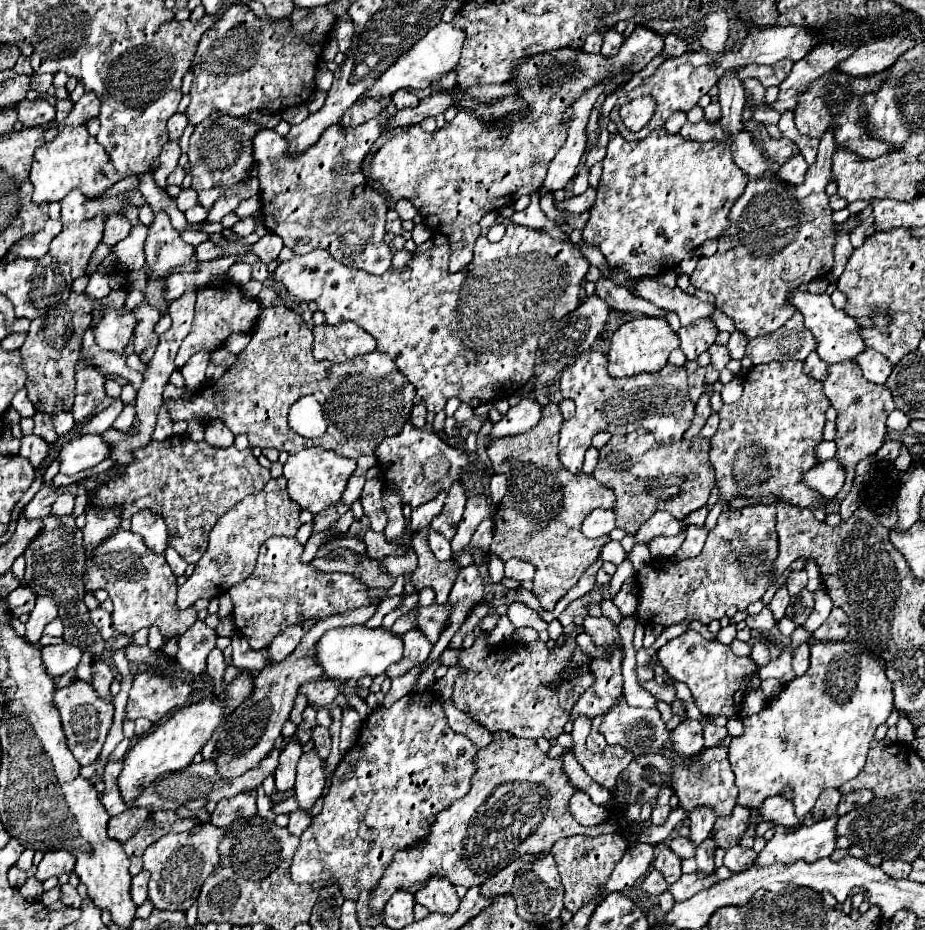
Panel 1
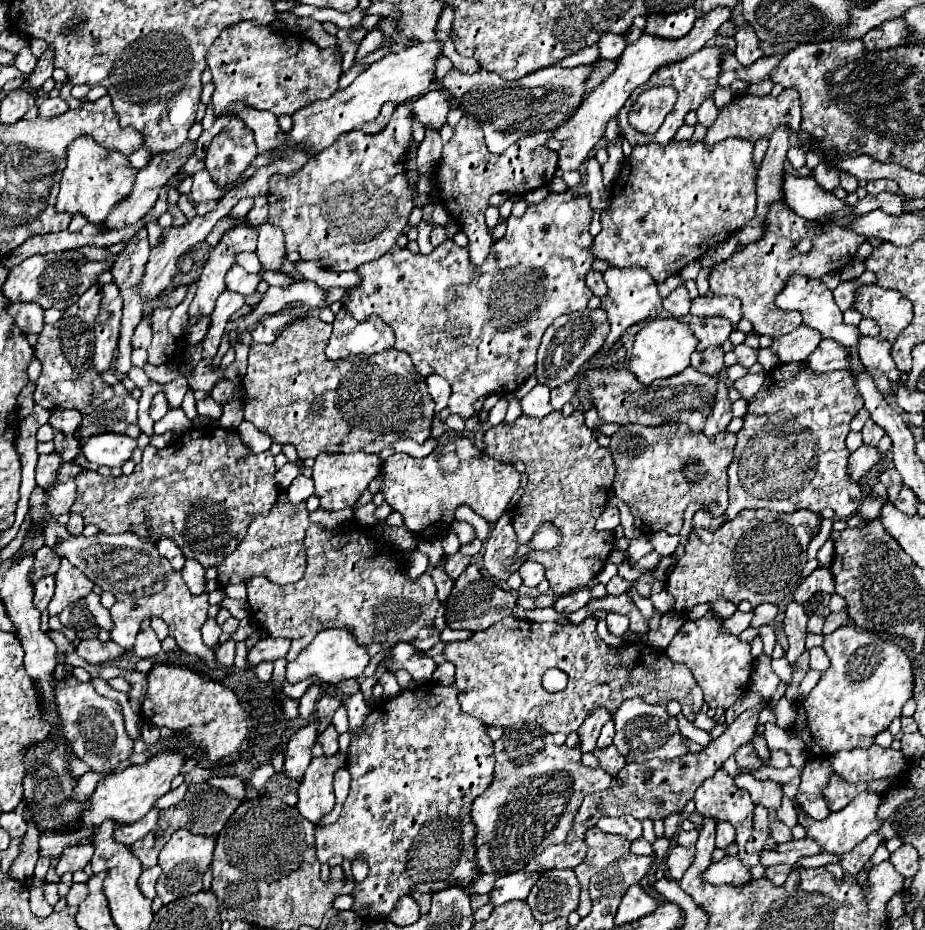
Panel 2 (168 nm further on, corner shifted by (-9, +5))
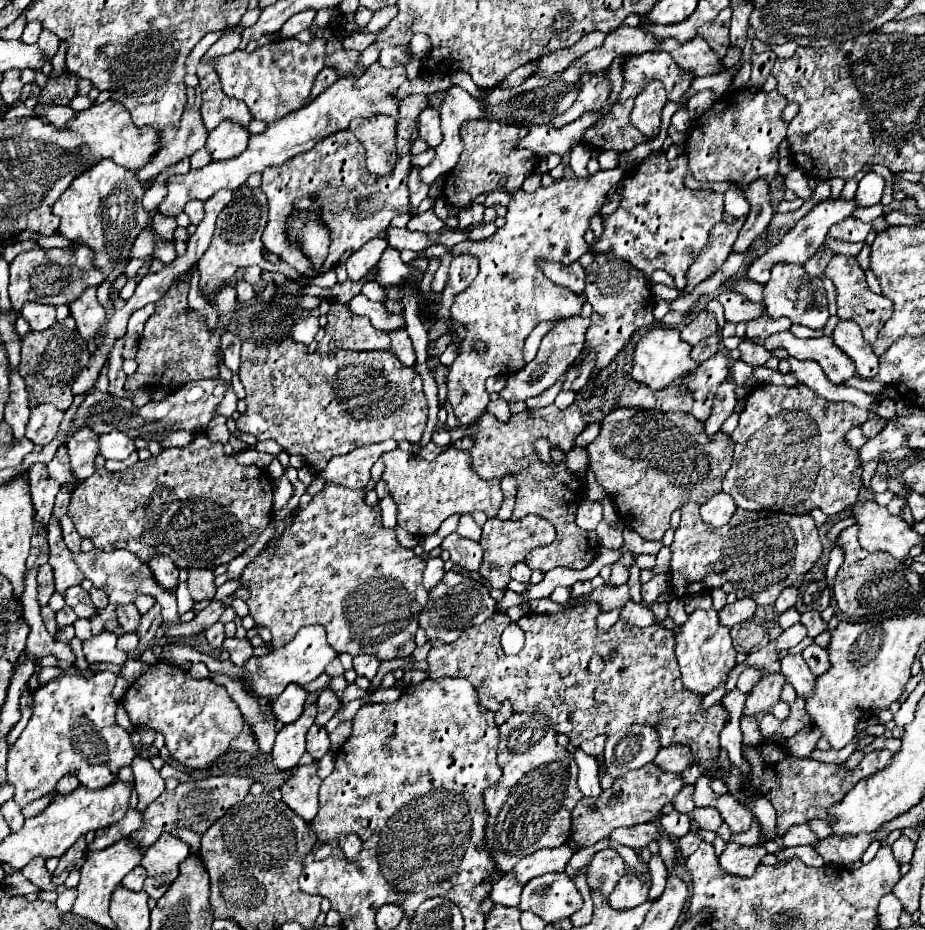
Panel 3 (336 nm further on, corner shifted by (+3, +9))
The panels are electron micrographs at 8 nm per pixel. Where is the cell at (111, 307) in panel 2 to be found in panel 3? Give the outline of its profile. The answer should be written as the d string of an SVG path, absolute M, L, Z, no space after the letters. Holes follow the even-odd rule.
M87 288L73 304L69 304L69 310L77 322L77 332L85 340L97 338L99 330L107 322L105 308L97 300L97 288Z

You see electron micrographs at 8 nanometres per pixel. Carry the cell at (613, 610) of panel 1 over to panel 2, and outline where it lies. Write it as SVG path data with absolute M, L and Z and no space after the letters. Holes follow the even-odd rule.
M613 576L607 584L607 592L613 594L613 596L621 596L623 592L627 592L631 588L631 584L627 580L623 580L621 576Z

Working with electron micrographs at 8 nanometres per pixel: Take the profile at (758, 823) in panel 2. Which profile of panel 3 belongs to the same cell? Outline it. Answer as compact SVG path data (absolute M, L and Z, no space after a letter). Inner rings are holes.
M753 822L753 826L747 832L732 834L729 841L739 842L743 846L755 846L755 844L759 844L759 826L757 826L757 822Z

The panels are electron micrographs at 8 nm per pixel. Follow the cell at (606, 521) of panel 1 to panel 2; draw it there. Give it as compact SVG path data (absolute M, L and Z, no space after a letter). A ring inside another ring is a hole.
M607 506L605 510L603 510L603 514L597 518L597 524L595 524L595 528L597 530L615 530L619 526L619 510L617 508L611 508L611 506Z

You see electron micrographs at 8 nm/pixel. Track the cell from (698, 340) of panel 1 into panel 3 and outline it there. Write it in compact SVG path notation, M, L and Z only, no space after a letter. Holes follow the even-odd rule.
M707 310L699 312L695 320L691 320L687 326L683 326L681 332L681 340L689 342L691 346L695 346L697 342L713 336L717 332L717 320L715 316L711 316Z

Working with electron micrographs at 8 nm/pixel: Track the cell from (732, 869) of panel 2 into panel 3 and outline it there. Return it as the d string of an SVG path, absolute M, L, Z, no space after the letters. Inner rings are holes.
M727 844L727 850L719 856L719 864L723 870L735 874L735 876L753 876L761 860L767 856L767 850L763 844L755 846L741 846L741 844Z

